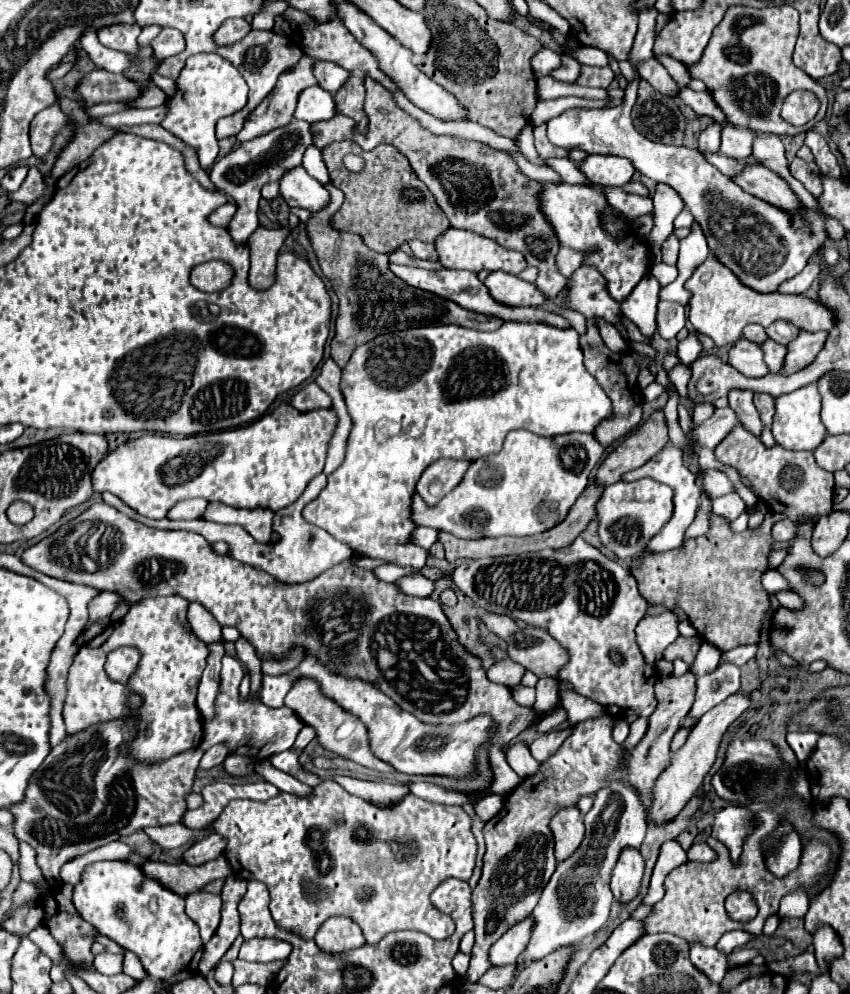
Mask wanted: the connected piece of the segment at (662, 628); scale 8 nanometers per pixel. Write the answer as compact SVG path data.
M670 610L660 616L646 616L636 626L636 644L646 664L652 668L656 668L656 664L664 656L666 646L676 638L678 638L678 620Z

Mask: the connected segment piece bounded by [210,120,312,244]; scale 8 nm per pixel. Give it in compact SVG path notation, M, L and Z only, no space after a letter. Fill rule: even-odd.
M292 120L284 128L268 132L266 136L258 136L252 142L240 144L236 150L232 150L228 156L220 158L214 164L214 168L210 170L212 184L220 192L230 196L238 206L232 222L228 224L228 232L232 234L232 240L236 244L246 244L248 236L259 226L258 202L260 202L260 188L266 182L276 182L286 170L298 166L308 144L312 144L310 124L302 122L302 120Z

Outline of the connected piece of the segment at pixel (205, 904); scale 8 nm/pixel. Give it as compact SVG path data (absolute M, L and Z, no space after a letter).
M200 890L186 896L186 914L198 924L202 942L208 942L210 936L216 932L220 922L220 906L222 900L218 894Z

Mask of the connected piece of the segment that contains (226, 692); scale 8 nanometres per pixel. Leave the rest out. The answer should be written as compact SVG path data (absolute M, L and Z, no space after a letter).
M222 658L222 676L220 688L214 700L214 718L204 720L204 734L200 748L208 750L216 744L224 744L232 754L240 754L252 760L266 760L274 754L290 750L298 732L304 728L304 722L290 708L268 708L254 694L240 696L240 680L244 676L242 664L232 658Z

